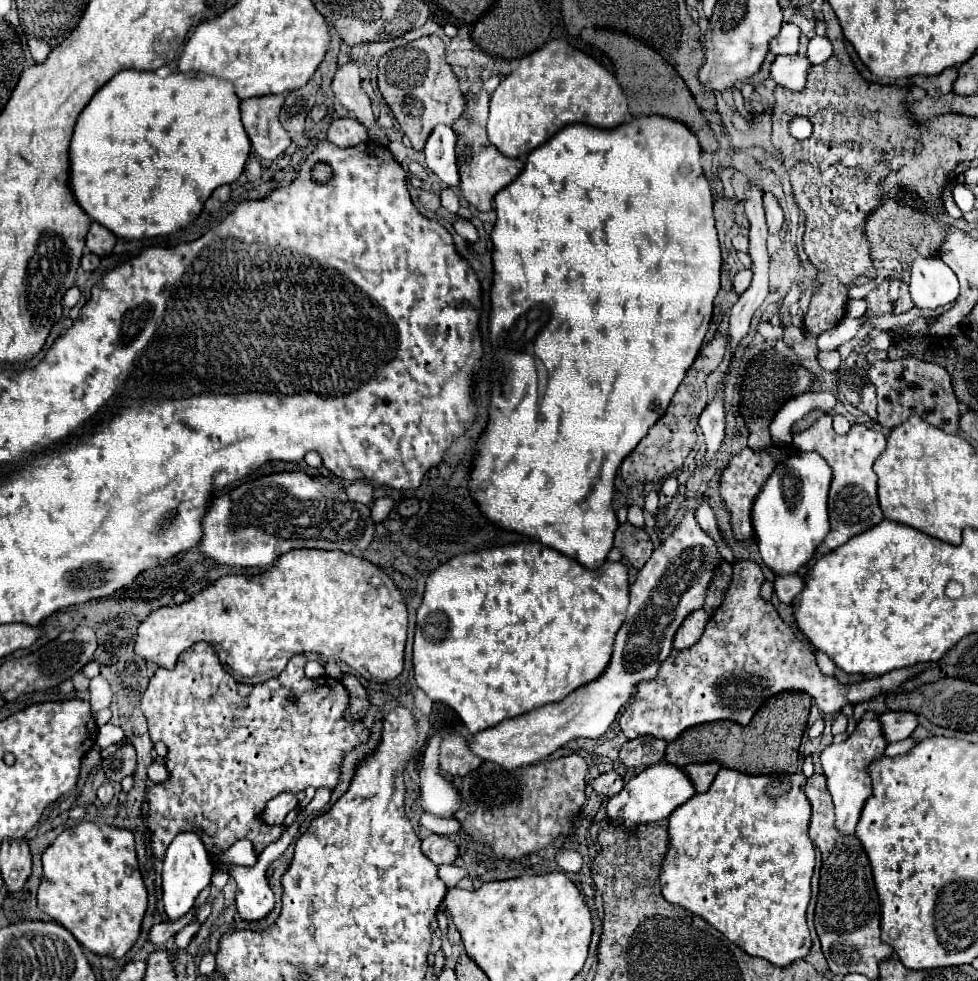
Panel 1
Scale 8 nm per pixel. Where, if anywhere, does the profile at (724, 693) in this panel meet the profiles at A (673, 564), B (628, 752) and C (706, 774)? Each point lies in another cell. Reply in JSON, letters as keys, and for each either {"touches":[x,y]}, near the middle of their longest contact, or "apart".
{"A":{"touches":[650,678]},"B":{"touches":[651,736]},"C":"apart"}

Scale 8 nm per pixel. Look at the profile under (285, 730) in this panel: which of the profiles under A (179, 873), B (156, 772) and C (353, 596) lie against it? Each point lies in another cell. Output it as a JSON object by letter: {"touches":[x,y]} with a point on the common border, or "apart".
{"A":{"touches":[187,832]},"B":{"touches":[169,775]},"C":{"touches":[224,666]}}

